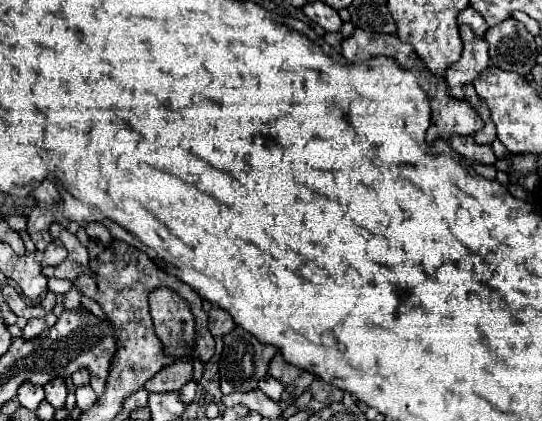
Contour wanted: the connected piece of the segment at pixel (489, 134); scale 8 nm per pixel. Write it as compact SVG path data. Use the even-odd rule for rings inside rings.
M482 115L482 121L484 121L484 127L480 131L476 131L472 137L480 145L490 145L496 139L496 127L494 127L490 115Z

